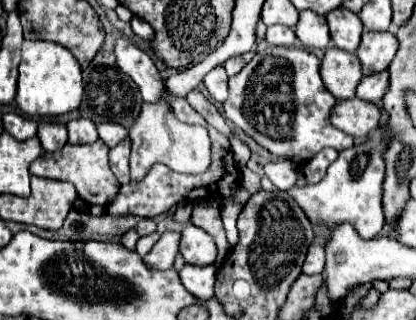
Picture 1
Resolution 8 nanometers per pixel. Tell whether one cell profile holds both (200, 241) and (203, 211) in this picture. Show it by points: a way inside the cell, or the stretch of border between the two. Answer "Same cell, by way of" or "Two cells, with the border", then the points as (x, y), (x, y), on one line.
Two cells, with the border (190, 222), (196, 228), (200, 228), (200, 230), (206, 231), (215, 240), (215, 244), (218, 250), (218, 256), (216, 258), (215, 264)

